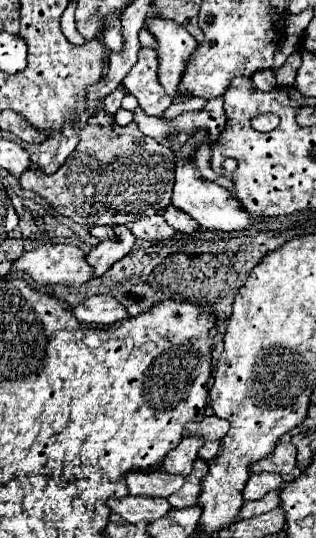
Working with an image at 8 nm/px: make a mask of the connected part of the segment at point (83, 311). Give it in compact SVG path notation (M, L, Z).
M97 295L97 297L89 297L87 301L81 301L75 309L73 309L75 317L81 323L95 323L95 325L109 325L115 321L121 321L127 317L125 307L109 295Z

